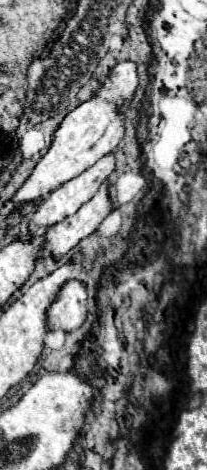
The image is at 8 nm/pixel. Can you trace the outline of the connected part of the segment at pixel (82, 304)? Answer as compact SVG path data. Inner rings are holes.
M77 279L67 281L59 291L59 297L47 311L49 329L73 331L83 325L87 317L87 291Z

